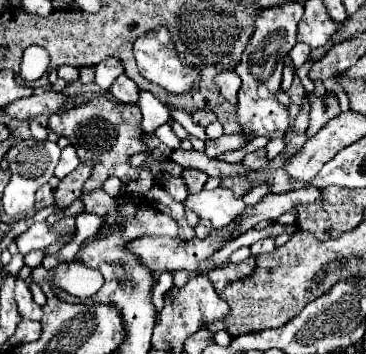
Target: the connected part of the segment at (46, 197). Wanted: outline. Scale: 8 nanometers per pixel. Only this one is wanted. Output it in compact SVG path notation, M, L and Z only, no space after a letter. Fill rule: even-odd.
M44 185L36 191L36 205L34 205L32 213L36 213L42 207L48 207L48 205L52 205L52 189L50 189L50 185Z

